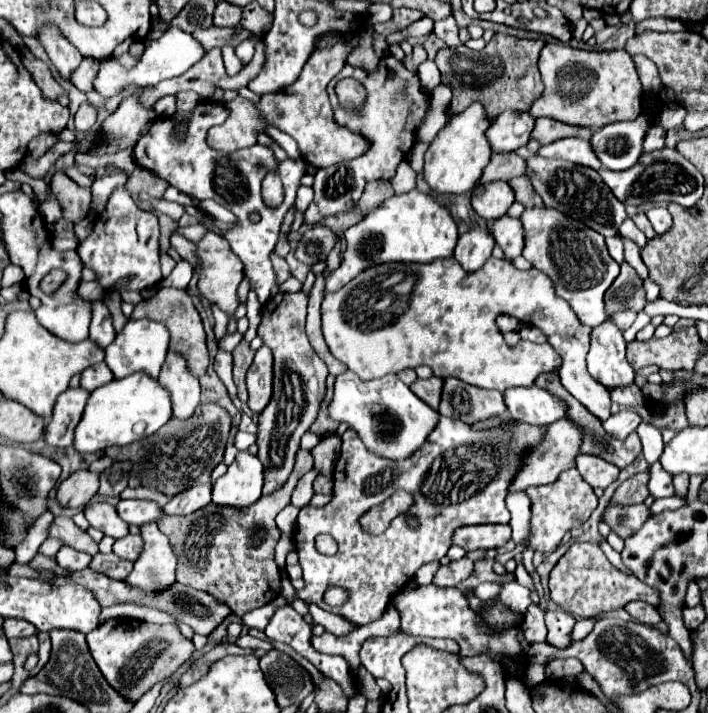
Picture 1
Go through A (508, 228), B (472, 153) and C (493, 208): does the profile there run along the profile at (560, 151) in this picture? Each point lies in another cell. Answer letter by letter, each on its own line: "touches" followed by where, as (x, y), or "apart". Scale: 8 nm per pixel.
A: apart
B: apart
C: apart

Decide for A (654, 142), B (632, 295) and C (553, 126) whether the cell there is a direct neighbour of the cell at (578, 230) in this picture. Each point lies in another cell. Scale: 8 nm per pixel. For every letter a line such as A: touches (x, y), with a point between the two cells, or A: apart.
A: apart
B: touches (607, 289)
C: apart

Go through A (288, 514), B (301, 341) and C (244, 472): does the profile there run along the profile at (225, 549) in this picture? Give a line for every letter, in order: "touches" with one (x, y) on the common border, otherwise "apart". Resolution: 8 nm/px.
A: touches (276, 516)
B: touches (292, 466)
C: touches (235, 507)

